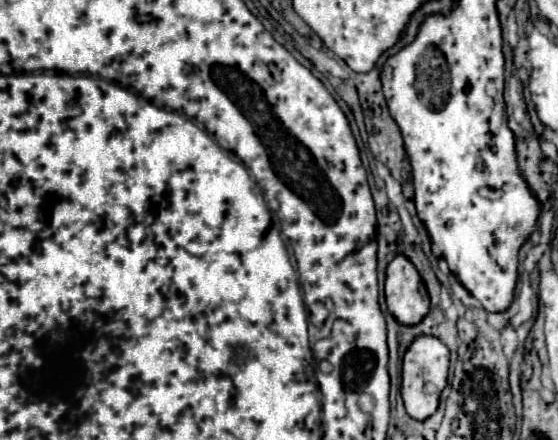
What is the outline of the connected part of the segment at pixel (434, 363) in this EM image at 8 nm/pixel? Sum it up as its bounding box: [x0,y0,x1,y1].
[402,335,448,419]

